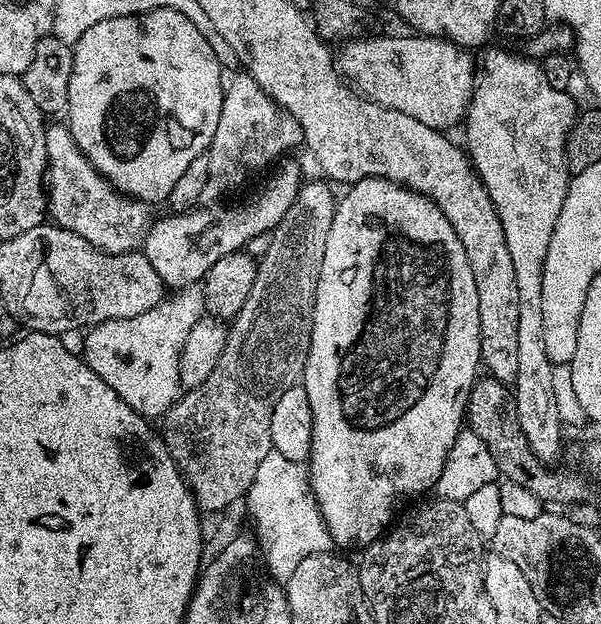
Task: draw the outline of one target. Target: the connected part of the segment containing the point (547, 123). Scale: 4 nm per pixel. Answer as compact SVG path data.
M488 49L484 50L485 82L482 85L480 82L465 114L463 145L499 215L507 239L507 251L511 251L511 264L515 267L515 291L519 291L519 364L511 389L515 394L517 421L537 458L551 463L561 449L563 422L555 399L555 365L549 361L543 341L543 267L563 199L569 190L571 170L567 167L565 144L579 106L568 97L570 94L566 90L547 83L547 75L543 75L540 64L533 57L520 52L508 53L505 49Z

